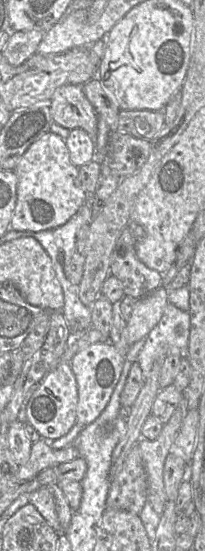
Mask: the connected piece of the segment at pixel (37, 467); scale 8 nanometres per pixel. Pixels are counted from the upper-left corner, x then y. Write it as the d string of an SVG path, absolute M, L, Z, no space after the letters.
M25 423L28 437L34 442L30 460L18 473L18 481L29 482L49 467L57 467L80 456L78 449L70 445L61 449L53 449L52 439L41 436L30 423Z

